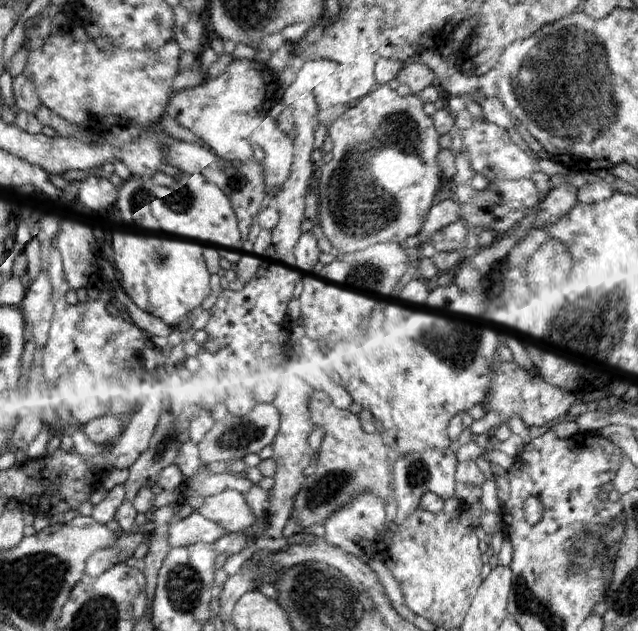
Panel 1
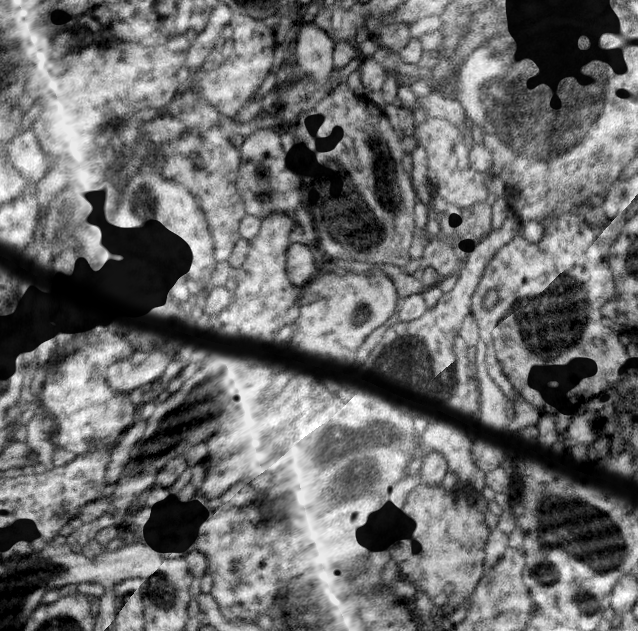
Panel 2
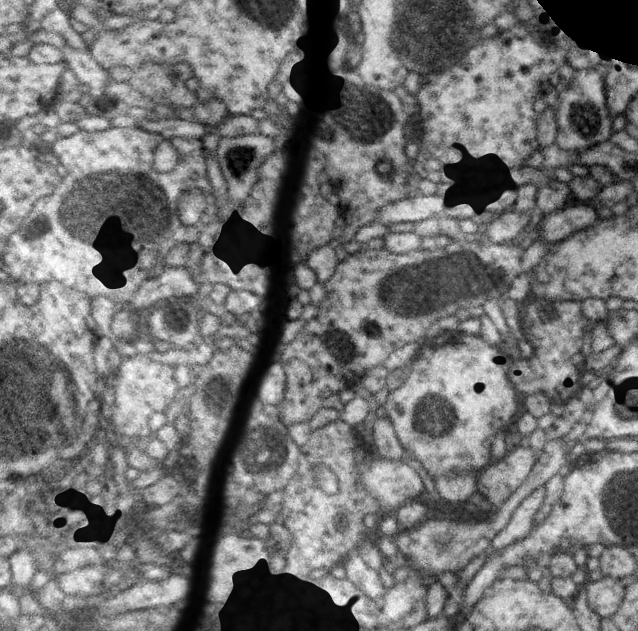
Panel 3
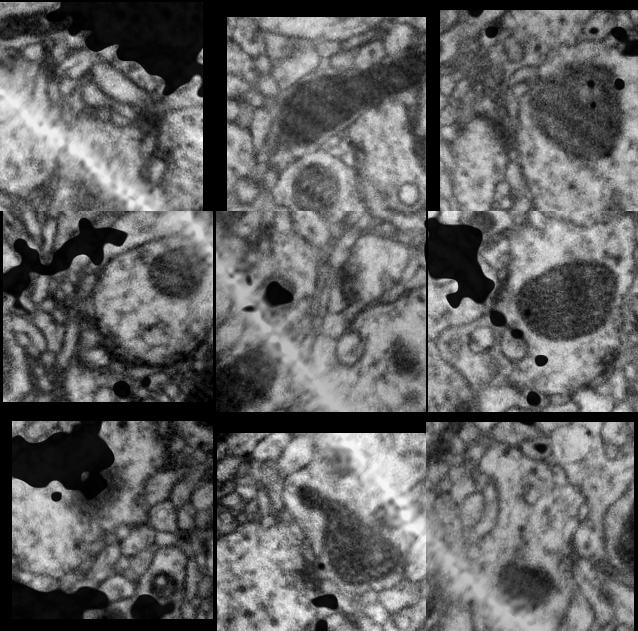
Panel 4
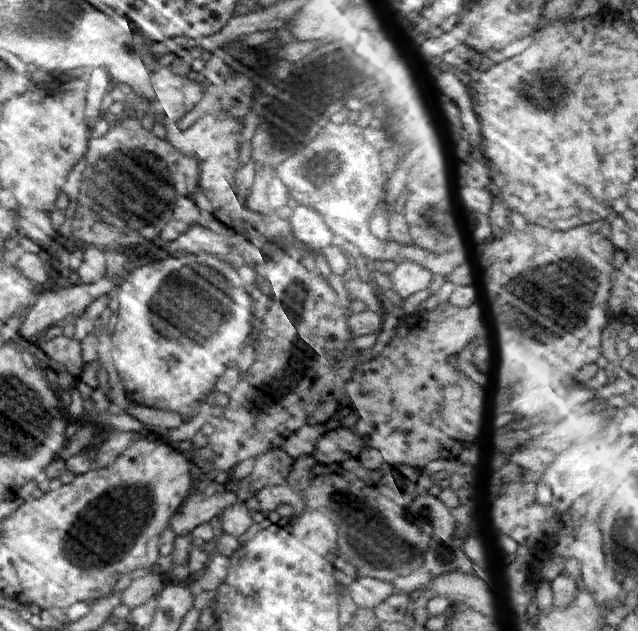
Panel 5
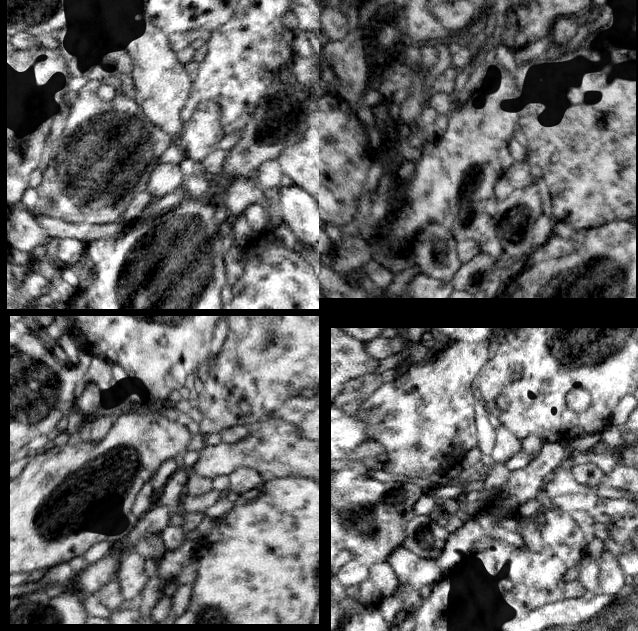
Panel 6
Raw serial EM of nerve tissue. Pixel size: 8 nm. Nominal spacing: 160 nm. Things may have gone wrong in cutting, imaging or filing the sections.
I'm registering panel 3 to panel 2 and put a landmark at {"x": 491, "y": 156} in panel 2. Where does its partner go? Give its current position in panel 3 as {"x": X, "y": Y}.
{"x": 93, "y": 376}

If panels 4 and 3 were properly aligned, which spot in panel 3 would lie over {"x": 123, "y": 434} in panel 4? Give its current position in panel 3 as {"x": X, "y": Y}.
{"x": 550, "y": 281}

